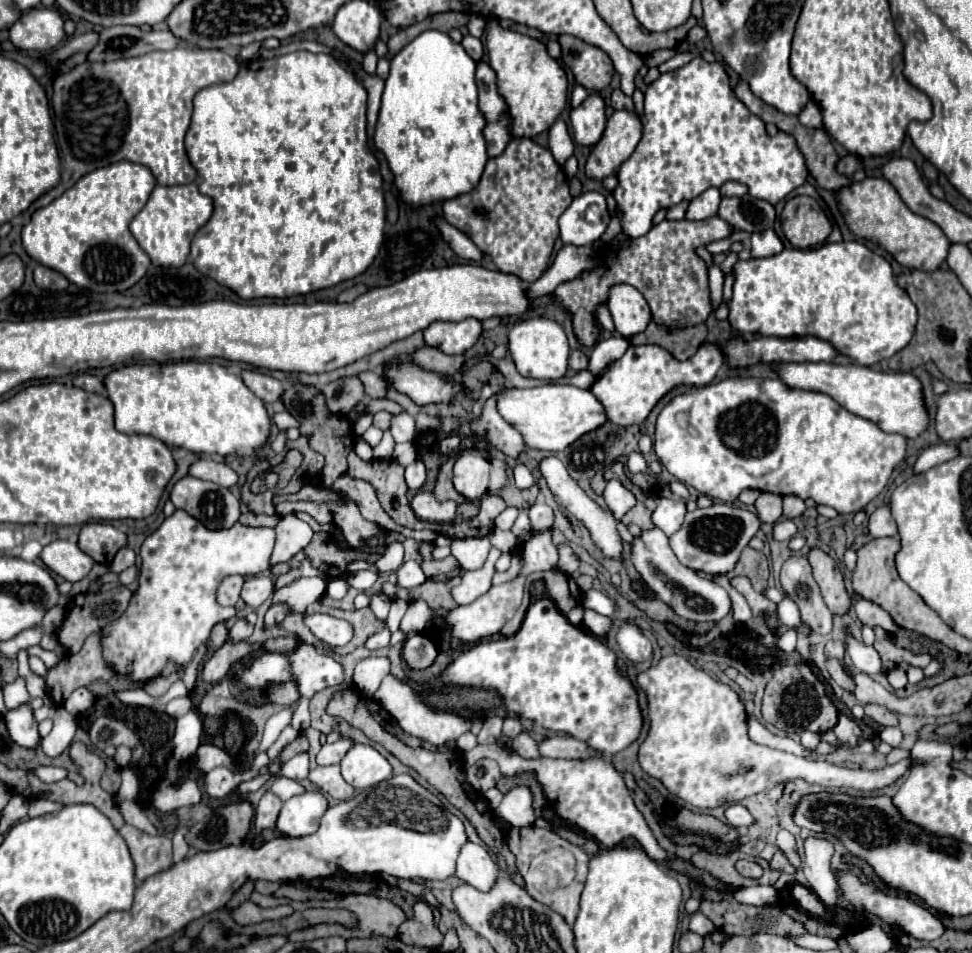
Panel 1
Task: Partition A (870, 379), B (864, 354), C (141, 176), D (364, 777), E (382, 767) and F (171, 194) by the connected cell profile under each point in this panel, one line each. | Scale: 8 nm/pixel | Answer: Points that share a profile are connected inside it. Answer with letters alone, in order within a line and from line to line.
A
B
C
D E
F

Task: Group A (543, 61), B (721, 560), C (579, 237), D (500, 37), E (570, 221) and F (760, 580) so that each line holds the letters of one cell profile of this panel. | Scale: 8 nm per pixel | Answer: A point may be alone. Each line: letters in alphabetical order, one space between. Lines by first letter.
A D
B
C E
F

